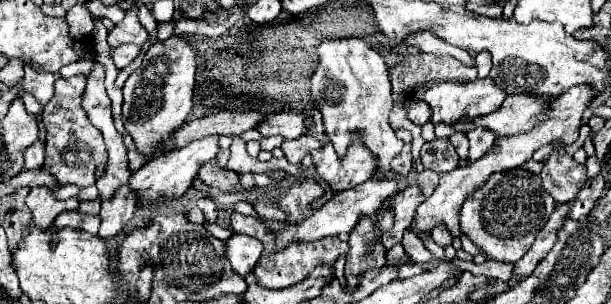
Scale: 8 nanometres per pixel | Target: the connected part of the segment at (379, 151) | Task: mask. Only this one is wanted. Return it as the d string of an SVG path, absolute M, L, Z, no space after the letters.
M363 38L325 40L317 48L317 52L319 68L311 76L311 94L323 114L325 132L335 146L335 152L339 154L339 158L343 158L343 154L351 146L353 136L357 134L363 146L375 156L373 178L385 178L385 174L391 172L391 160L403 148L403 140L395 136L395 130L389 122L393 102L389 70L383 62L383 56L375 52Z

